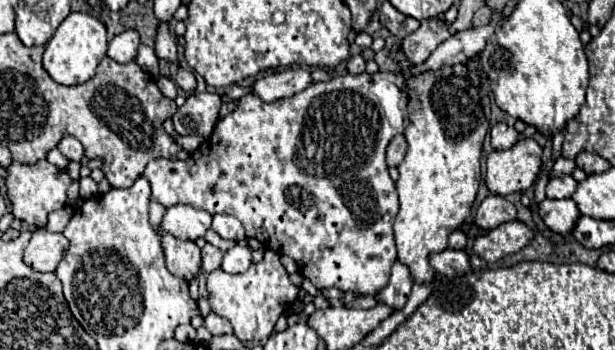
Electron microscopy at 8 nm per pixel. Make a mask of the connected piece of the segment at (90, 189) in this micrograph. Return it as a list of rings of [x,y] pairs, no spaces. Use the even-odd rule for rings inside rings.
[[[92,177],[80,179],[80,197],[82,197],[82,199],[94,197],[96,193],[98,193],[98,185],[92,181]]]

